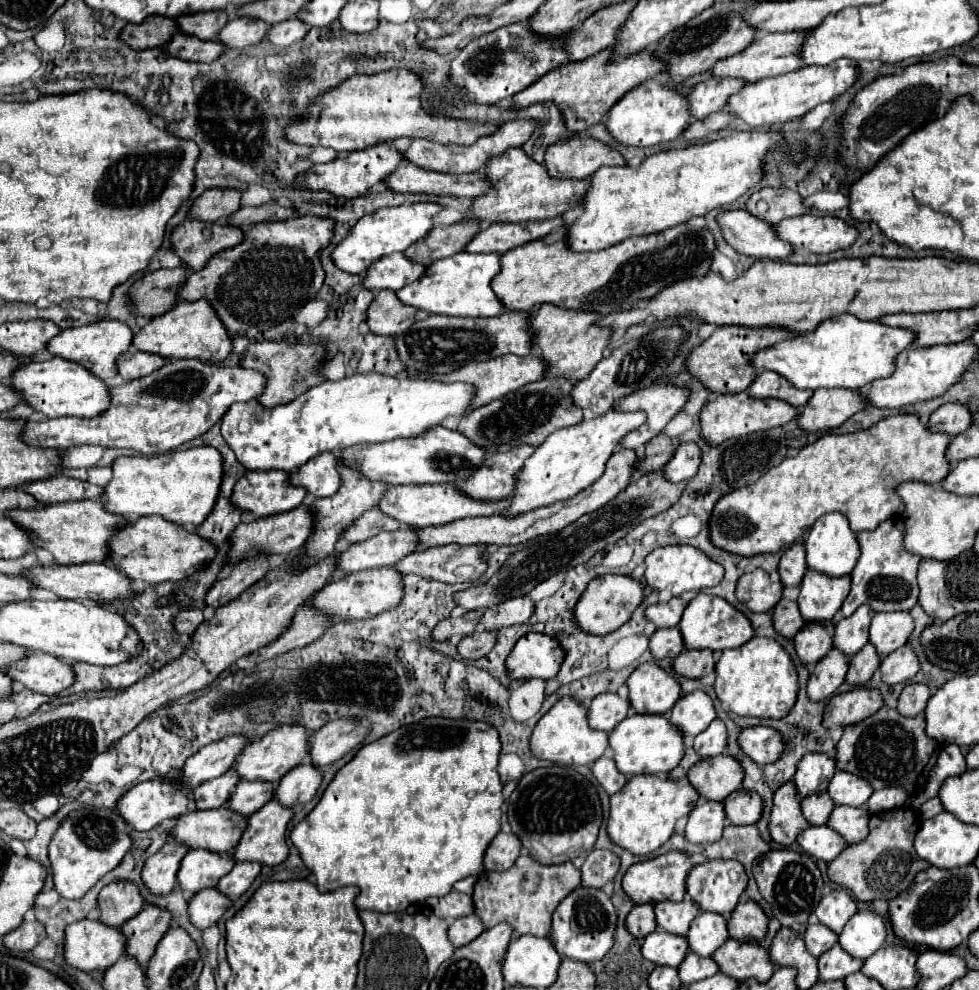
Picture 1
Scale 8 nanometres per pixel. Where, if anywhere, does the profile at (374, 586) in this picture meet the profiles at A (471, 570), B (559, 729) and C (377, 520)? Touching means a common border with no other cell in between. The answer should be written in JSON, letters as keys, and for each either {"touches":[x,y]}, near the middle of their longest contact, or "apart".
{"A":{"touches":[397,571]},"B":"apart","C":"apart"}

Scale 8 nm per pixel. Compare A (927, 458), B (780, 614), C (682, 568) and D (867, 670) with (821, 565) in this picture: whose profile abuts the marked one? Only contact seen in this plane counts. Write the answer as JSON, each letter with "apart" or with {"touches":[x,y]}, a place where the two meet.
{"A":{"touches":[830,512]},"B":"apart","C":"apart","D":"apart"}

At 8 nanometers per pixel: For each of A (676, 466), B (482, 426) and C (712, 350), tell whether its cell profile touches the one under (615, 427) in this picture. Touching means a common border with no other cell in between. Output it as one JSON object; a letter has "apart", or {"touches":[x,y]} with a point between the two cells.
{"A":"apart","B":{"touches":[556,431]},"C":"apart"}

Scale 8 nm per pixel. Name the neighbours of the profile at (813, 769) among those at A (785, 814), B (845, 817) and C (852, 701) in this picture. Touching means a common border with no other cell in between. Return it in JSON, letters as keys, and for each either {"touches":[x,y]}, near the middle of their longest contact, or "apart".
{"A":{"touches":[796,789]},"B":"apart","C":"apart"}

